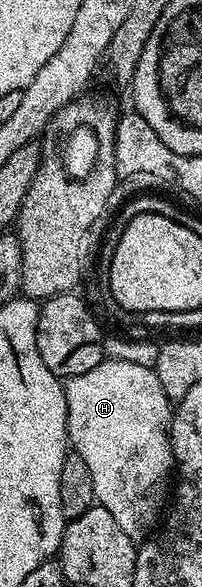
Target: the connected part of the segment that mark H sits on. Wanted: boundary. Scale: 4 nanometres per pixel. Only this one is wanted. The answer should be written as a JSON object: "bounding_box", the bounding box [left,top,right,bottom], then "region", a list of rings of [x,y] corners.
{"bounding_box":[62,358,174,542],"region":[[[105,358],[98,366],[94,366],[94,370],[67,377],[62,388],[62,398],[68,411],[70,448],[79,454],[82,462],[86,462],[86,467],[90,469],[96,504],[110,510],[110,515],[116,519],[118,526],[122,526],[123,532],[130,534],[132,540],[143,542],[149,539],[165,511],[166,501],[170,496],[168,475],[173,475],[174,472],[170,435],[174,408],[162,390],[162,382],[158,382],[152,368],[138,366],[138,362]]]}

